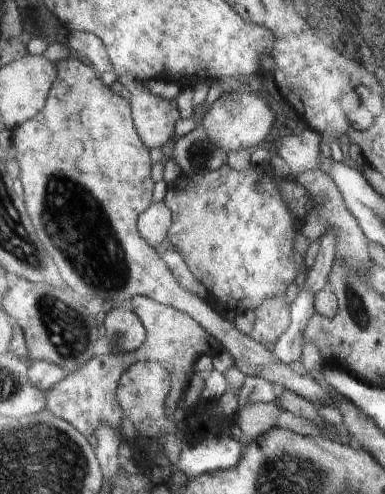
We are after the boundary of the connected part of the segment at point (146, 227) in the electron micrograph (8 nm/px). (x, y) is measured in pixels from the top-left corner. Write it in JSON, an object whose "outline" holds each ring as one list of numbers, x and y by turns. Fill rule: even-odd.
{"outline":[[163,203,151,204,138,217,138,232,153,247,157,243,167,244,170,225,172,224,172,213]]}

